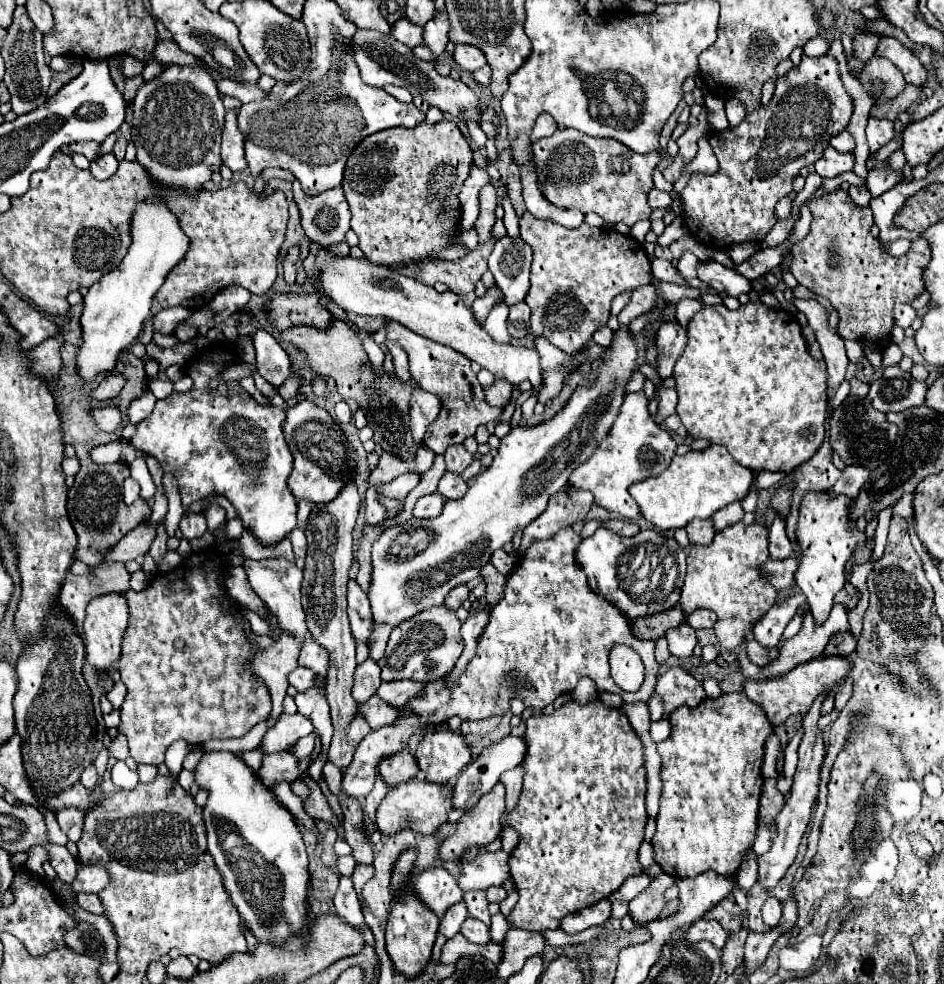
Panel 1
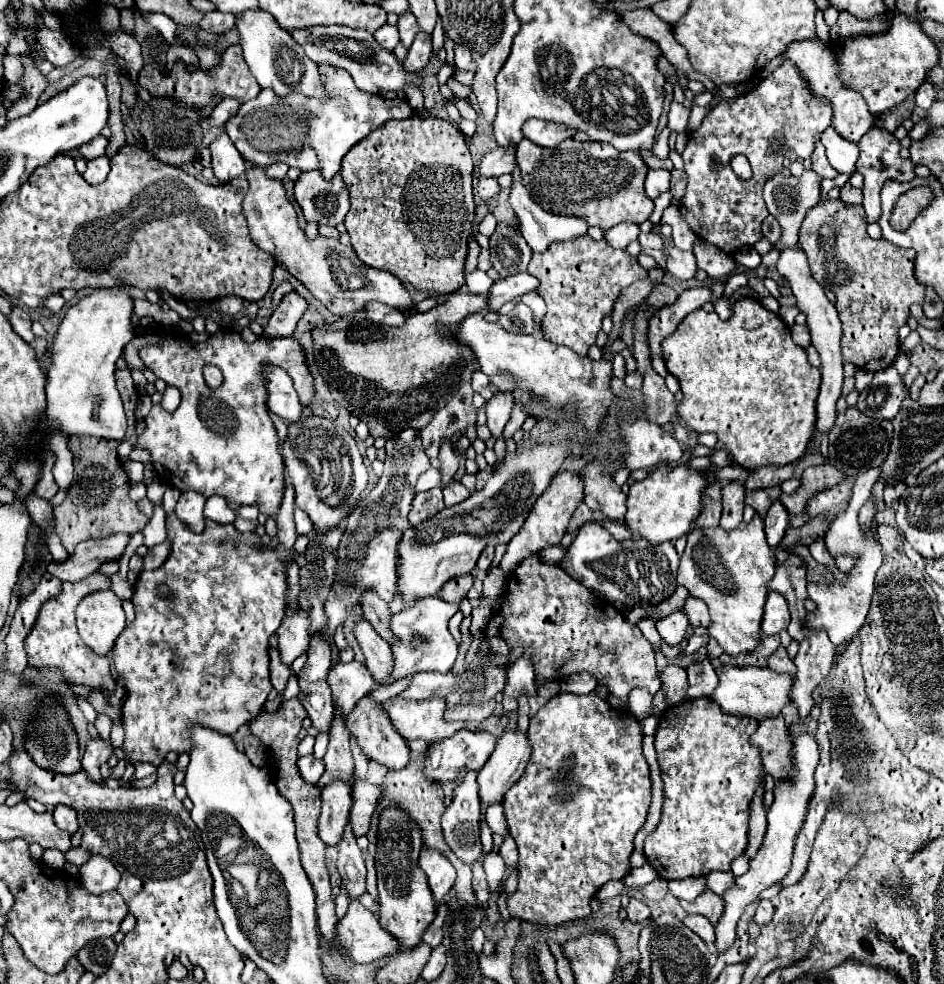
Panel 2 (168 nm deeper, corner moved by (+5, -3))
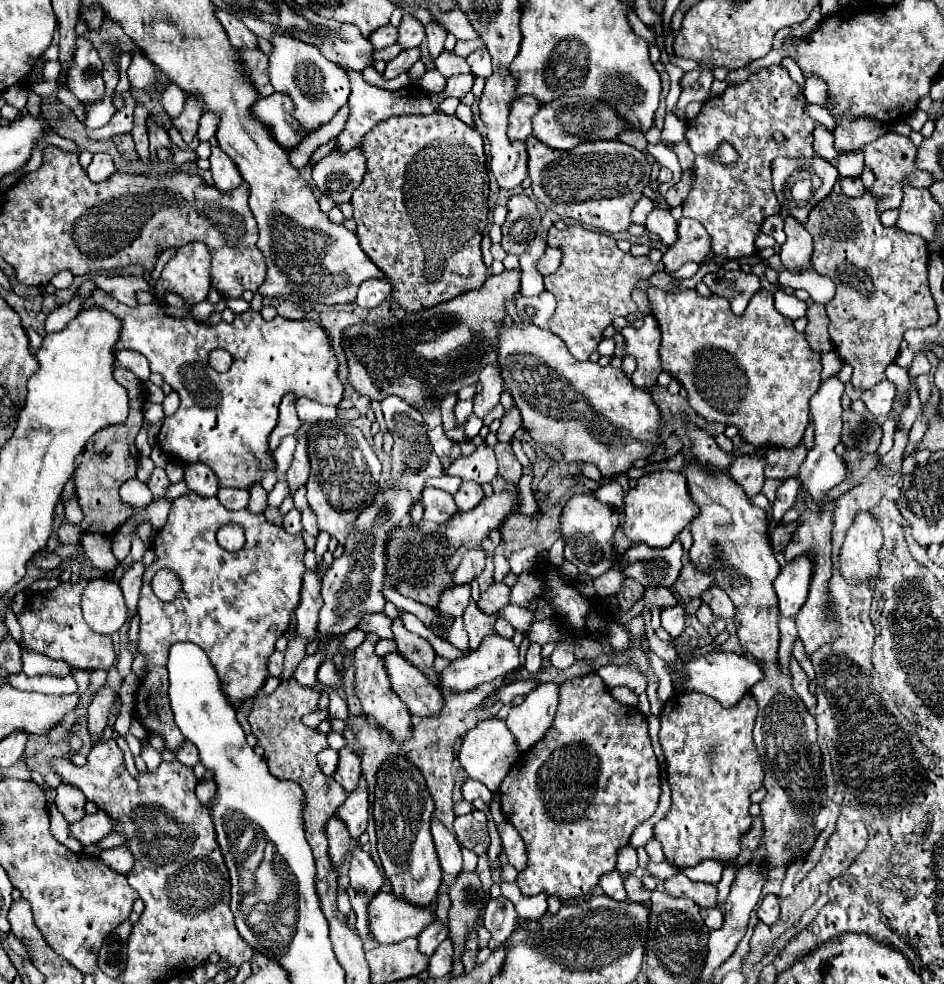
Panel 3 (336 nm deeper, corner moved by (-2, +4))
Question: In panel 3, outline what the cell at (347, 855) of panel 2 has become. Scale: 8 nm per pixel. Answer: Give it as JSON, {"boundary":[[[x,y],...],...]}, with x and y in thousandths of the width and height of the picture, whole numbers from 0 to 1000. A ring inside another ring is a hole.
{"boundary":[[[377,860],[373,866],[369,890],[371,890],[369,911],[371,911],[373,925],[377,927],[377,945],[379,945],[381,953],[386,955],[386,959],[392,961],[392,959],[396,959],[396,953],[390,949],[388,921],[396,913],[396,909],[403,904],[403,900],[407,898],[407,892],[405,892],[405,886],[400,884],[400,880],[396,878],[394,870],[390,866],[386,866],[383,860]]]}

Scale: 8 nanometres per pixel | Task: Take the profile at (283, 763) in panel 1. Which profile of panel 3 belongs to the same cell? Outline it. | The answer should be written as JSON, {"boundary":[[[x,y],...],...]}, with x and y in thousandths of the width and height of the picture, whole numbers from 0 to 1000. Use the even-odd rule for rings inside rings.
{"boundary":[[[345,760],[345,762],[341,762],[341,764],[337,766],[337,778],[339,778],[339,783],[341,783],[345,789],[352,789],[352,787],[354,787],[356,776],[358,776],[358,764],[356,764],[356,762]]]}

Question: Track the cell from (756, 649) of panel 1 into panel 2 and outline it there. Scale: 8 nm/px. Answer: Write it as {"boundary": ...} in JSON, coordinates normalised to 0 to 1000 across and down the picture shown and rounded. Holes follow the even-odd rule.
{"boundary":[[[825,658],[817,668],[815,668],[815,680],[819,680],[821,684],[836,684],[840,688],[842,680],[840,680],[840,672],[834,666],[832,658]]]}

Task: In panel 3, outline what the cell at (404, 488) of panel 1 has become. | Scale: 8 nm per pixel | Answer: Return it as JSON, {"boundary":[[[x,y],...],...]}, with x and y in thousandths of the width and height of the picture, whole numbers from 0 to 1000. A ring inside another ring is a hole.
{"boundary":[[[517,451],[504,455],[504,459],[496,465],[485,465],[470,478],[475,484],[485,484],[489,488],[500,488],[506,492],[521,490],[525,486],[525,463]]]}

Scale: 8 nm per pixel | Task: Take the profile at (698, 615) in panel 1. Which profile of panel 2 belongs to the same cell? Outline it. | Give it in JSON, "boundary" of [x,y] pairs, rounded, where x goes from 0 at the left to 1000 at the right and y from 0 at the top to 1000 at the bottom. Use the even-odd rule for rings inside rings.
{"boundary":[[[730,607],[726,613],[726,625],[734,637],[738,637],[738,635],[749,637],[751,635],[751,619],[743,609]]]}

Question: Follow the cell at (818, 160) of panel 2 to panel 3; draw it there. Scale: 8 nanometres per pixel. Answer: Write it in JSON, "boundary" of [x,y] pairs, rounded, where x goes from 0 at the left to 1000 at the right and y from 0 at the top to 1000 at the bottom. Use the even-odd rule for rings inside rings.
{"boundary":[[[864,126],[864,132],[862,132],[862,154],[877,165],[883,165],[888,159],[883,150],[883,136],[871,126]]]}

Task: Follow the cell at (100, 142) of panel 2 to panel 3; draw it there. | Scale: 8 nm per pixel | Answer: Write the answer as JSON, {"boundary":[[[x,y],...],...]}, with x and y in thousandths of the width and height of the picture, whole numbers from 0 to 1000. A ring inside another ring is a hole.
{"boundary":[[[136,93],[131,96],[131,102],[133,102],[133,110],[125,112],[119,122],[108,128],[106,132],[93,132],[93,138],[100,140],[100,142],[119,142],[123,136],[133,136],[140,132],[140,108],[138,104],[142,102]]]}

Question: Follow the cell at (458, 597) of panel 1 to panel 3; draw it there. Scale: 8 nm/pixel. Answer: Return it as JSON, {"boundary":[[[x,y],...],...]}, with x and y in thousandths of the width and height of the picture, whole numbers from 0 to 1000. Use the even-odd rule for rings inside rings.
{"boundary":[[[511,559],[494,561],[492,567],[487,569],[487,575],[479,583],[479,591],[481,593],[496,593],[496,591],[500,591],[513,579],[513,567],[515,567],[515,563]]]}

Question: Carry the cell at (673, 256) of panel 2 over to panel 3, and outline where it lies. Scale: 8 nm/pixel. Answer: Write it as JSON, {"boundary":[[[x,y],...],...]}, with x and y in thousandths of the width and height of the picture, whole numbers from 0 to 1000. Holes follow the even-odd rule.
{"boundary":[[[693,211],[689,217],[686,217],[686,224],[684,224],[684,232],[699,240],[701,248],[706,252],[714,250],[716,244],[718,244],[718,226],[710,220],[710,215],[706,213],[699,213],[699,211]]]}

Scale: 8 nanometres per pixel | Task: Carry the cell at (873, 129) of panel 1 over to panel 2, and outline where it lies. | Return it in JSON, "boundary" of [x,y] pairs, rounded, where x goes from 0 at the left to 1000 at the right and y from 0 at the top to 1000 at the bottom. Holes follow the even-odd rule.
{"boundary":[[[925,129],[916,139],[910,143],[910,162],[908,162],[908,174],[916,180],[916,190],[914,190],[914,212],[918,216],[921,227],[929,227],[929,221],[933,221],[933,204],[931,196],[938,184],[950,182],[950,184],[965,184],[969,182],[969,168],[963,162],[957,162],[952,158],[954,145],[952,141],[931,129]]]}

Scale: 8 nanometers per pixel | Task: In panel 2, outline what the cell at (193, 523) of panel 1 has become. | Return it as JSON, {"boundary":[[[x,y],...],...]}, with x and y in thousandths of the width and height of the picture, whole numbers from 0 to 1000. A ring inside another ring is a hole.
{"boundary":[[[192,501],[190,511],[185,515],[185,521],[190,523],[190,527],[200,534],[207,542],[213,542],[217,538],[217,525],[215,525],[215,513],[217,513],[217,505],[213,501]]]}

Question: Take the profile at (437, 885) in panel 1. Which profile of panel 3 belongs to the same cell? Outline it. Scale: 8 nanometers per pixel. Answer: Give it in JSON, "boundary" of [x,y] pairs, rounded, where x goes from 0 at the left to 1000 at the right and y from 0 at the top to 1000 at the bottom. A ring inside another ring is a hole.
{"boundary":[[[462,833],[458,835],[458,850],[460,850],[460,860],[464,866],[468,886],[472,890],[485,890],[489,884],[489,868],[483,850],[475,846],[470,839],[466,839],[466,835]]]}

